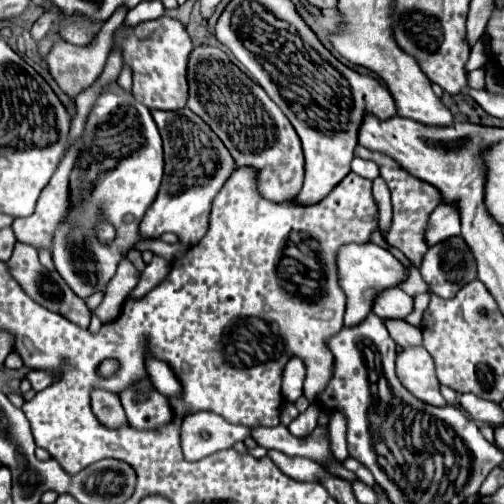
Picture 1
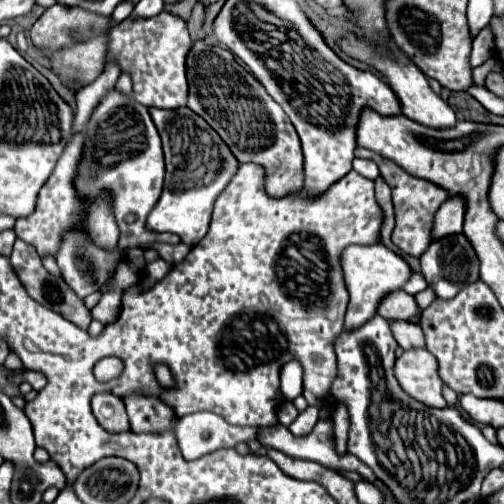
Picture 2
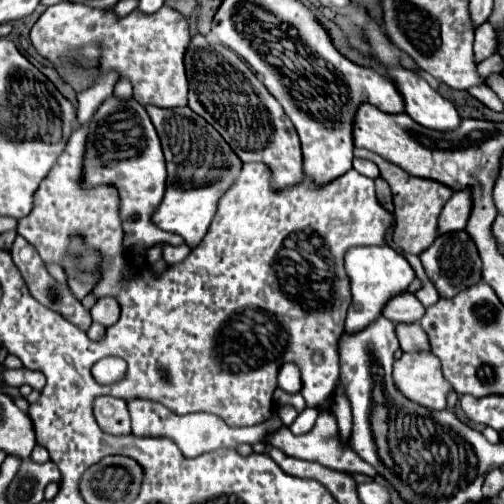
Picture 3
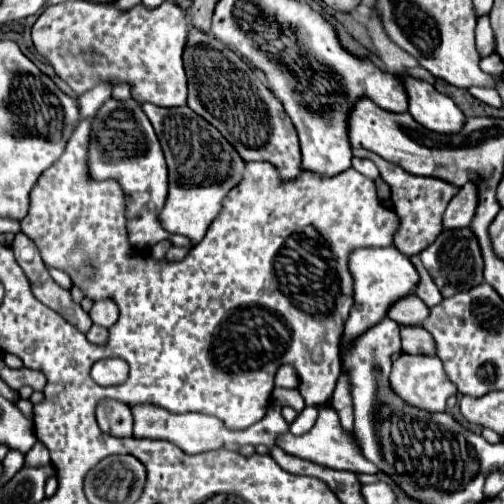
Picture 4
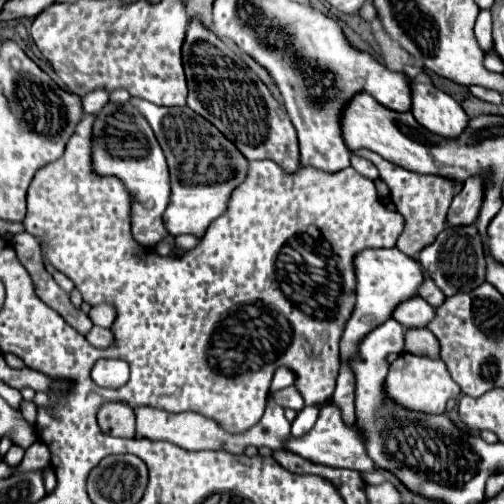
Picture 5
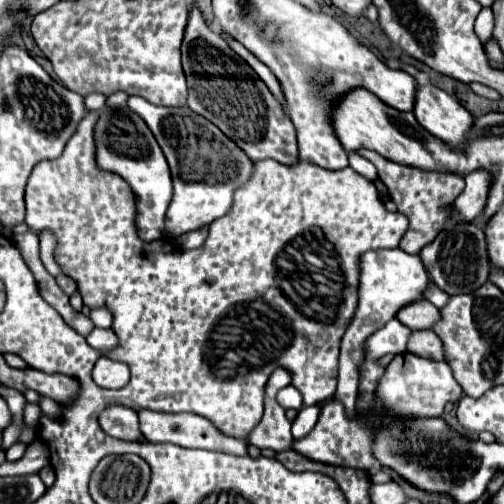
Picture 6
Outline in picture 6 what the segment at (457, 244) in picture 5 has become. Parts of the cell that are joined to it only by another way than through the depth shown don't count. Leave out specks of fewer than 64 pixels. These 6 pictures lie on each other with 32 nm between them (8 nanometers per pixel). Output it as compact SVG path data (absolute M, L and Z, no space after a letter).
M460 222L460 224L444 228L430 244L426 244L420 250L420 258L424 260L424 266L428 268L434 284L452 296L474 292L476 288L484 286L490 276L486 234L474 222Z

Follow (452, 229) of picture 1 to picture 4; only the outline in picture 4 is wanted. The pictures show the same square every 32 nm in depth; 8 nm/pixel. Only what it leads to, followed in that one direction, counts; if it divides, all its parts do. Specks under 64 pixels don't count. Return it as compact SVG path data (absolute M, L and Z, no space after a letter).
M476 180L466 182L462 190L450 200L444 214L444 228L464 228L472 222L478 206L478 186Z

